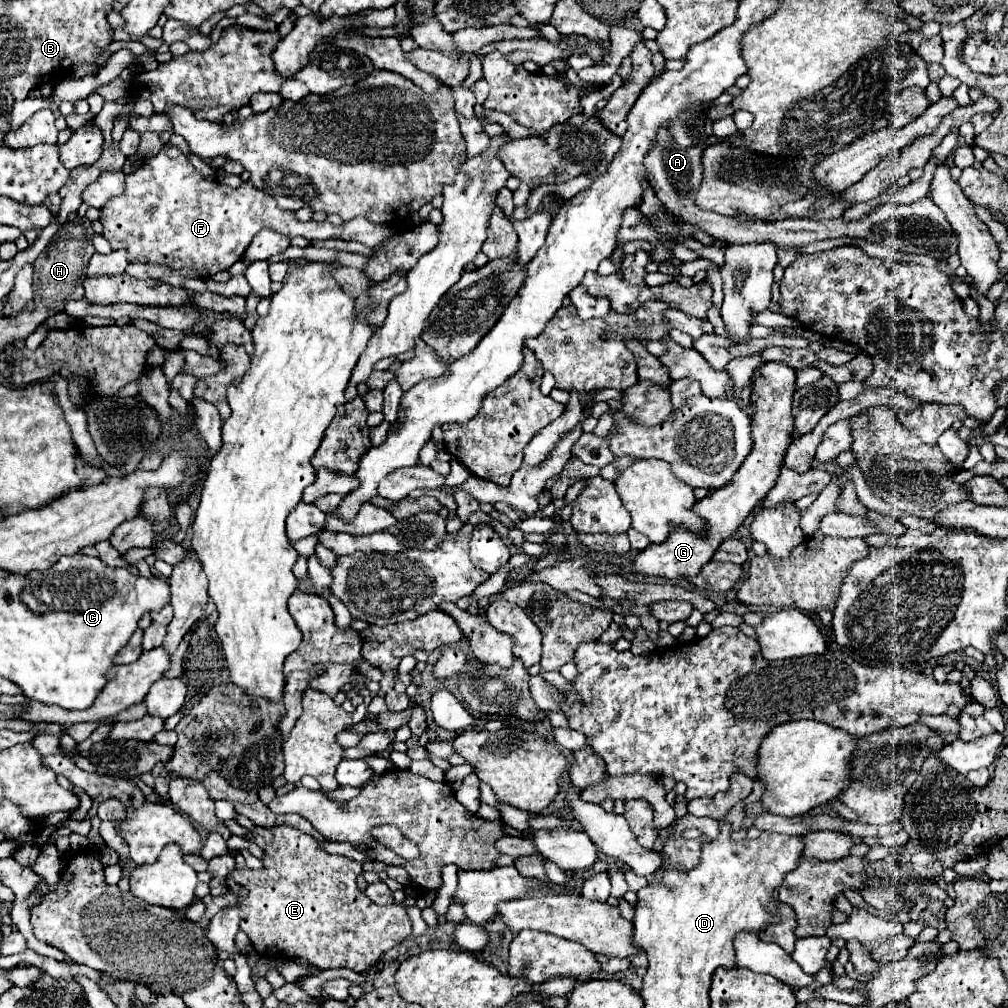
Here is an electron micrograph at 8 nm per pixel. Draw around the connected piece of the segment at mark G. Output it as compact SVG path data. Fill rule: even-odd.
M763 363L759 367L759 377L755 377L751 395L751 399L755 401L755 417L753 417L755 445L747 455L747 461L743 461L739 471L733 475L731 483L711 491L705 499L693 505L693 513L705 519L705 529L701 533L683 527L671 527L671 533L663 543L653 543L637 555L635 571L645 575L661 575L667 579L695 575L715 555L715 549L721 545L721 541L731 537L739 529L739 525L749 517L755 505L759 505L763 497L775 487L775 481L779 477L785 451L791 445L791 433L795 421L791 415L793 393L795 393L795 369L787 367L785 363Z

